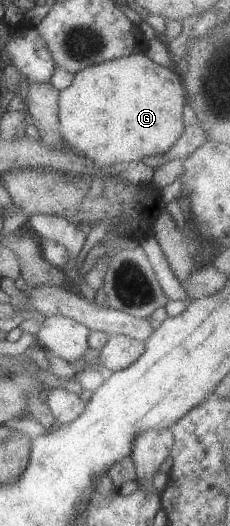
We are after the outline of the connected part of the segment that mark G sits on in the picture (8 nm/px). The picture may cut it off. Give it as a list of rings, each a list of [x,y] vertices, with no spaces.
[[[130,53],[117,59],[93,64],[75,74],[72,84],[59,90],[59,121],[67,146],[100,166],[142,161],[146,156],[167,153],[184,132],[183,112],[187,92],[181,75],[166,63],[153,61],[149,53]]]

